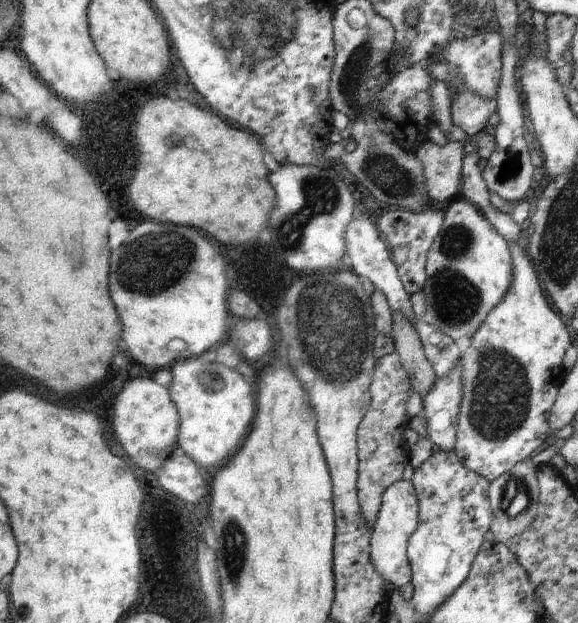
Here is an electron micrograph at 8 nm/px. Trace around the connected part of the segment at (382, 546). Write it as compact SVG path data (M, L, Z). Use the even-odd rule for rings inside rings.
M412 481L393 483L385 493L382 511L379 513L372 541L372 562L383 578L395 588L406 586L413 579L413 569L407 561L407 539L411 539L419 525L417 489Z

